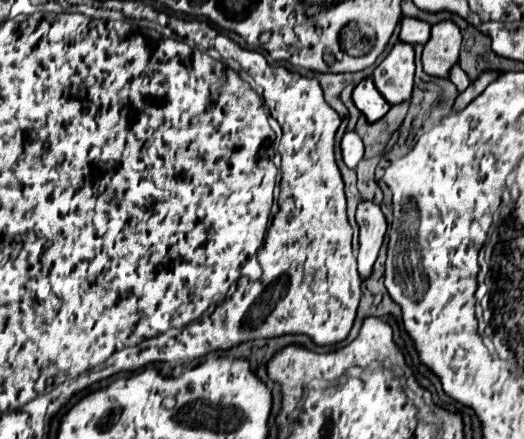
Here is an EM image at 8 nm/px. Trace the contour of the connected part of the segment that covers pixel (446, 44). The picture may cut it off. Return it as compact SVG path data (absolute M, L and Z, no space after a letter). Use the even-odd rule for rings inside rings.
M442 20L432 26L432 36L424 44L422 64L430 76L448 76L450 66L458 60L462 46L460 28L452 20Z

